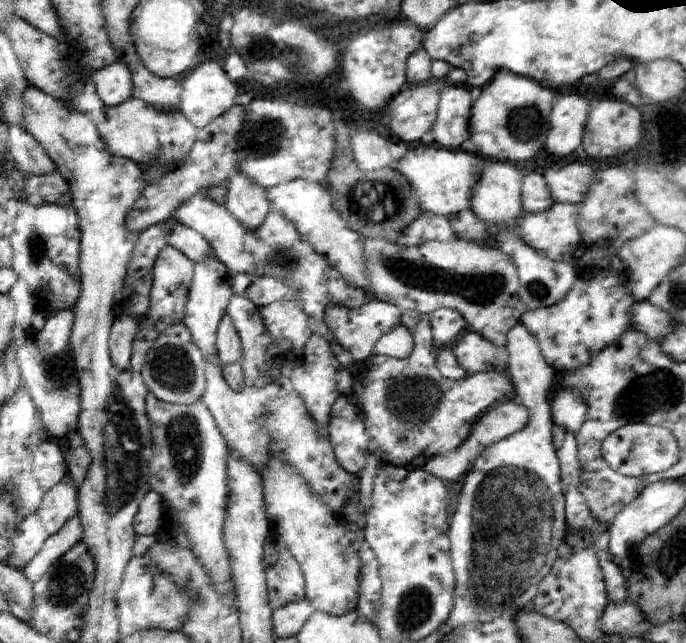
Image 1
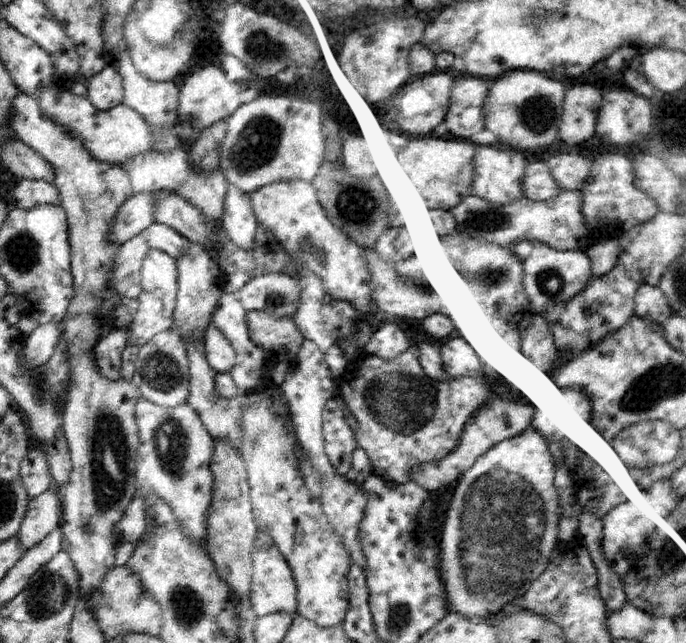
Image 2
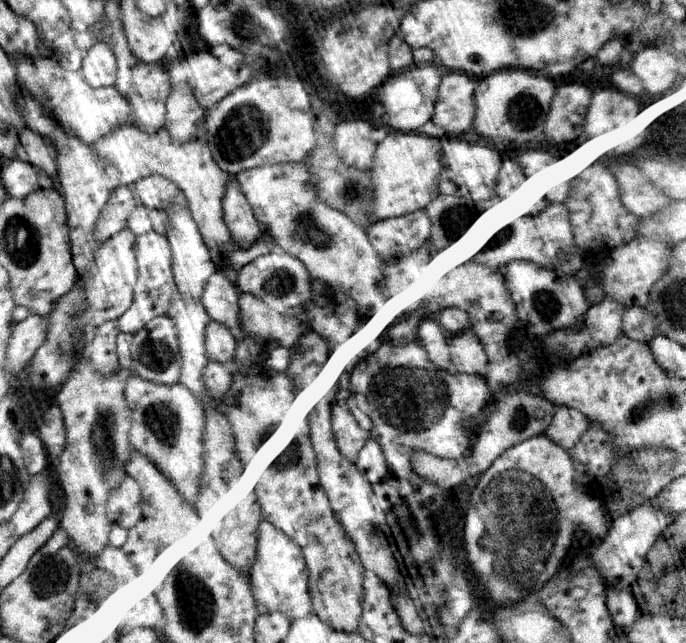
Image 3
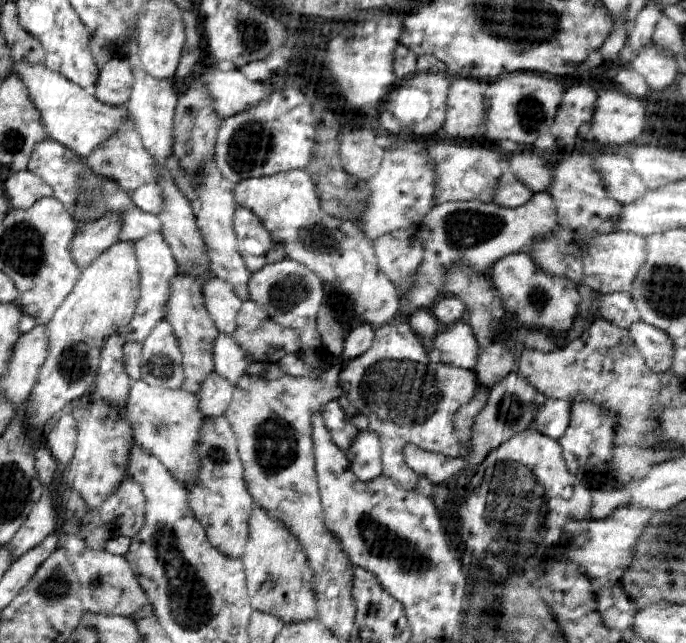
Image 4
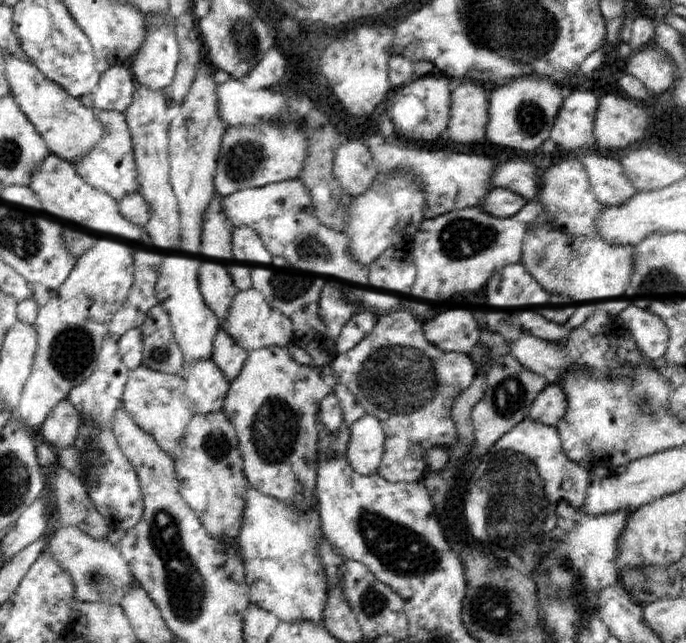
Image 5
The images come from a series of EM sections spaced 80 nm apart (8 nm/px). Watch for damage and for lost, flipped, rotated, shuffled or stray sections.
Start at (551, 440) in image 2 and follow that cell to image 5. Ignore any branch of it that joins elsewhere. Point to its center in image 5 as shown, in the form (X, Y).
(551, 405)

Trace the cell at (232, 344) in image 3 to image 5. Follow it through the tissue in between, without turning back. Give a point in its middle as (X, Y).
(231, 357)

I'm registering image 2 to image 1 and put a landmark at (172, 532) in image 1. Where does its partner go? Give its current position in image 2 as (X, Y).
(162, 539)

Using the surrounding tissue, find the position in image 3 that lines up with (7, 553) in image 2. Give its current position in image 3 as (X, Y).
(10, 533)

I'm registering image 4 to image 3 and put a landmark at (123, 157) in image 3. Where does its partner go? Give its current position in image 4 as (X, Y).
(133, 168)

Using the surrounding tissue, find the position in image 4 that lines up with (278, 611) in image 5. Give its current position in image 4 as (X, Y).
(277, 616)

